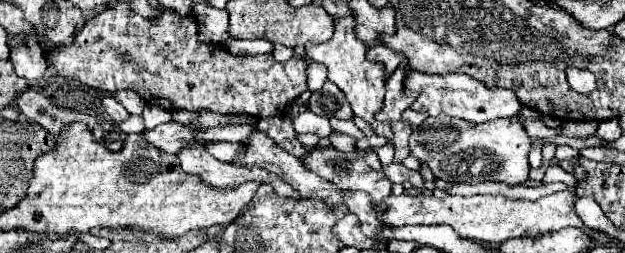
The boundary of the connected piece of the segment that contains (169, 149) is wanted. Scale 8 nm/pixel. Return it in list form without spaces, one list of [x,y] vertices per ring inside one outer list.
[[[174,121],[158,125],[154,129],[146,129],[142,135],[148,143],[152,143],[158,151],[164,151],[164,153],[176,153],[180,147],[184,147],[184,143],[194,141],[192,127],[184,127]]]

